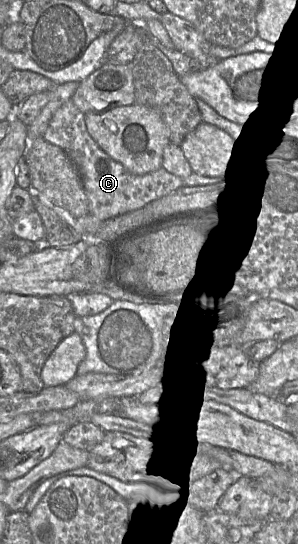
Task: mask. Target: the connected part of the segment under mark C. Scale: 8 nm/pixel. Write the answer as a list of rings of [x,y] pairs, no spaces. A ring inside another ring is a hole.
[[[70,99],[53,115],[43,138],[60,147],[75,164],[89,200],[90,214],[101,221],[143,208],[183,186],[184,179],[163,167],[156,171],[135,175],[110,157],[91,137],[86,128],[85,114]]]

